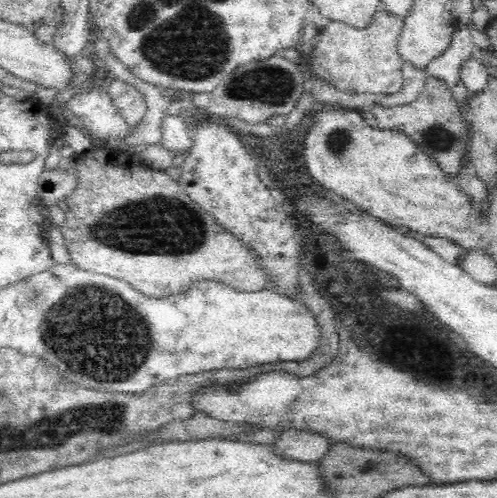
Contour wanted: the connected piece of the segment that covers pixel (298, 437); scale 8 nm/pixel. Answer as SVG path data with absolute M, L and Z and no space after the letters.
M284 430L276 442L272 442L272 449L276 455L290 460L317 463L326 453L330 440L322 434L307 430Z

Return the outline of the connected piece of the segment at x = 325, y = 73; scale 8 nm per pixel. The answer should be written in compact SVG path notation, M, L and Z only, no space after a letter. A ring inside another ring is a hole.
M384 4L374 14L372 22L367 27L354 28L354 26L348 26L344 22L330 23L318 32L315 40L310 47L310 62L311 69L309 73L316 75L319 78L323 78L325 81L333 84L338 90L345 93L352 94L396 94L400 92L402 88L403 72L402 67L404 60L400 56L397 42L400 33L404 26L404 18L397 17L388 12L384 8Z

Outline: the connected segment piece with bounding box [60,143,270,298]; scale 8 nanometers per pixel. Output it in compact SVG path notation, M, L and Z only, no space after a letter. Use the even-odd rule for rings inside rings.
M105 143L100 147L91 149L84 155L77 156L77 162L79 165L74 167L76 169L76 175L78 175L78 185L74 194L68 199L64 200L69 206L65 213L65 221L61 224L62 237L66 241L66 249L70 253L75 266L82 270L92 271L98 274L105 274L114 278L122 279L124 282L130 284L133 289L140 291L140 293L152 298L164 298L164 296L174 296L174 294L180 294L182 290L190 288L194 282L202 281L218 281L226 283L236 290L262 290L266 288L266 284L270 281L266 269L259 260L254 251L250 251L244 241L238 239L238 237L228 232L226 228L216 222L216 219L209 213L206 212L197 202L194 202L192 198L185 194L182 190L178 181L166 171L156 170L148 168L145 164L142 164L136 155L133 153L126 157L116 149L112 149Z

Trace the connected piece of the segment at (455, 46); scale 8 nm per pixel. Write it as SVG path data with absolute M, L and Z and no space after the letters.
M458 24L450 46L440 56L433 58L425 70L454 88L461 80L461 64L472 56L472 50L474 43L467 25Z

